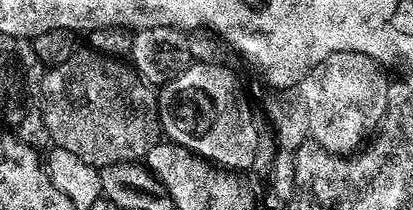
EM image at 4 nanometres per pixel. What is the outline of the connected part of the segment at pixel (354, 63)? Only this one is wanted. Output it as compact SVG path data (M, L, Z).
M333 53L321 61L297 88L308 113L310 138L325 149L351 153L362 148L378 127L387 104L388 72L365 53Z

